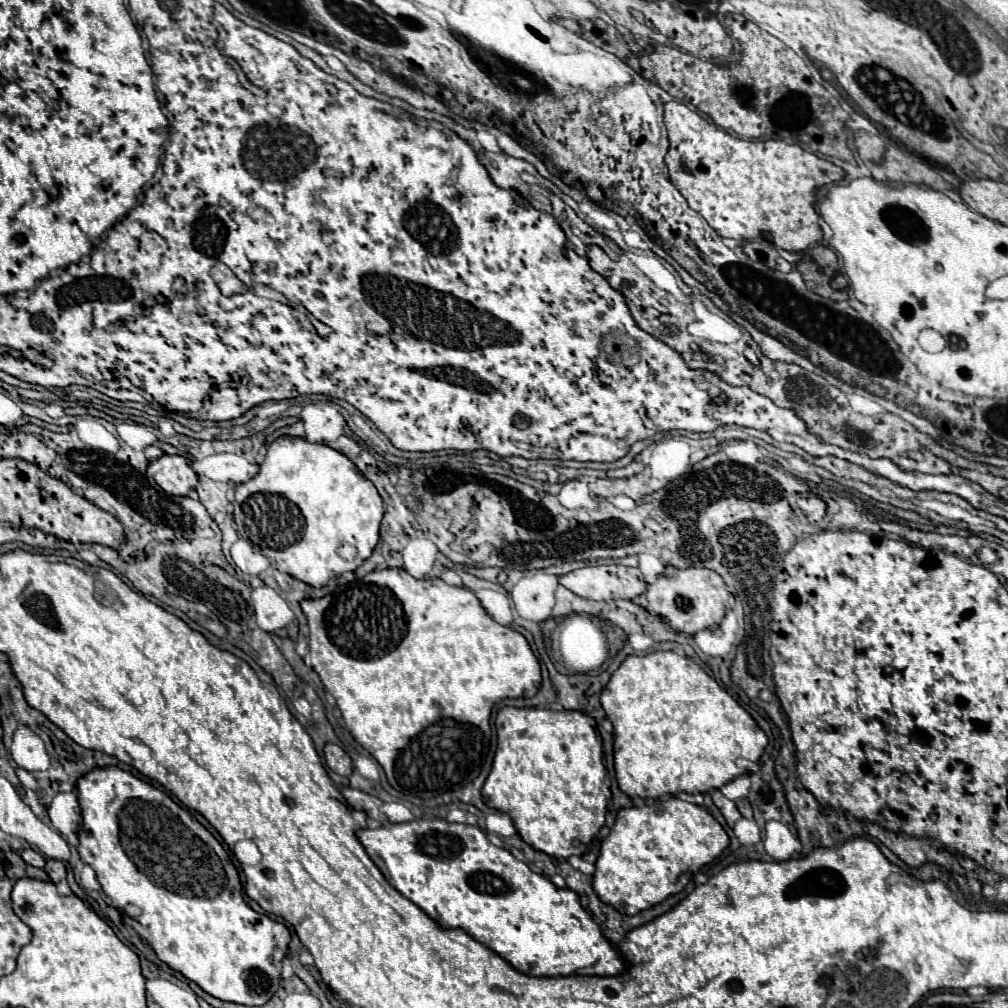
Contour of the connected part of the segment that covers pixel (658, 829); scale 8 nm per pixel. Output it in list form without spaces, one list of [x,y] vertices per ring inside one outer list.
[[[670,798],[668,804],[622,808],[608,838],[602,842],[594,872],[594,892],[622,914],[638,914],[682,892],[692,876],[720,856],[728,844],[728,834],[712,814],[680,798]]]

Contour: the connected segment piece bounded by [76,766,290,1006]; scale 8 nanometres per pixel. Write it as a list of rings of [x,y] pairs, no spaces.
[[[116,766],[90,770],[78,780],[76,788],[82,812],[78,854],[84,864],[94,868],[102,892],[108,896],[121,918],[123,913],[123,922],[154,948],[162,962],[196,982],[210,996],[246,1006],[266,1004],[278,990],[282,958],[288,950],[290,932],[284,924],[268,918],[266,914],[254,912],[244,902],[238,870],[222,844],[166,792]]]

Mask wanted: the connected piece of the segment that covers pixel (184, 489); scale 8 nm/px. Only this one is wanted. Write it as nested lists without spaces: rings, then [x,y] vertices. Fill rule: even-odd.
[[[160,456],[158,460],[150,462],[148,476],[152,476],[164,492],[174,496],[188,496],[188,492],[198,484],[196,472],[182,456]]]

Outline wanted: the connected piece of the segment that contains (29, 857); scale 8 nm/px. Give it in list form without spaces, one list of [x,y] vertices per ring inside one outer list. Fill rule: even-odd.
[[[26,848],[26,850],[22,850],[20,852],[20,856],[22,856],[22,860],[26,862],[26,864],[30,864],[30,866],[36,866],[36,868],[44,868],[44,856],[40,856],[36,850],[32,850],[32,848]]]

